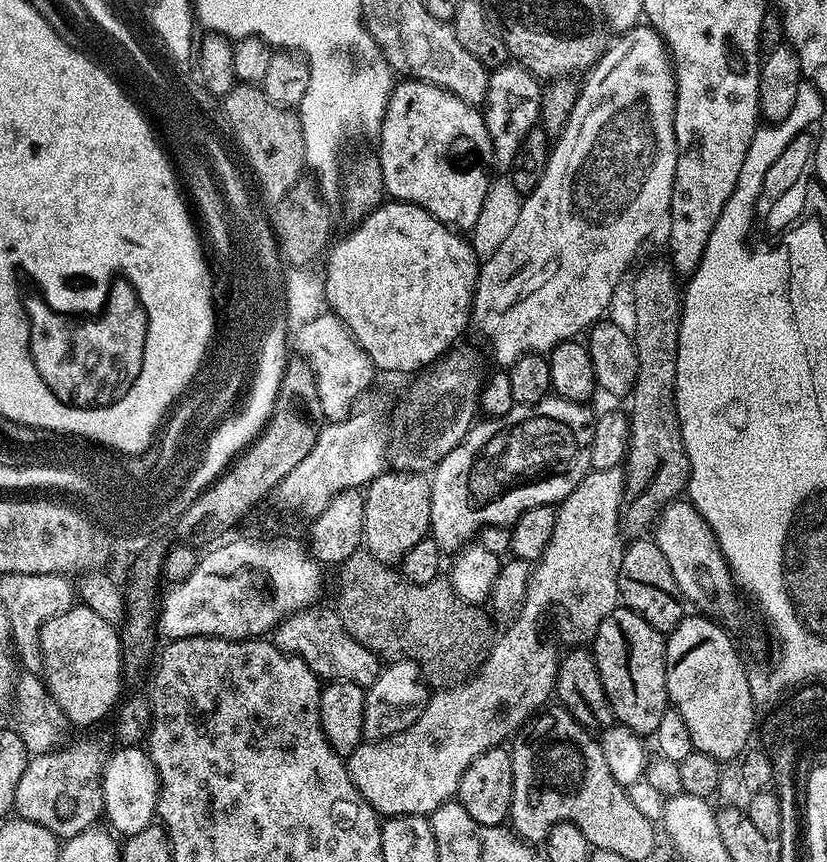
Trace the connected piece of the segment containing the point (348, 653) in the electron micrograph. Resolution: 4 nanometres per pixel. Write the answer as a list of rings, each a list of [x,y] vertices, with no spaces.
[[[320,607],[305,608],[304,611],[295,612],[281,620],[271,633],[272,643],[278,650],[306,662],[306,666],[310,666],[312,673],[321,681],[345,680],[367,690],[380,677],[380,657],[375,656],[366,646],[362,646],[362,642],[354,639],[342,626],[339,616]]]

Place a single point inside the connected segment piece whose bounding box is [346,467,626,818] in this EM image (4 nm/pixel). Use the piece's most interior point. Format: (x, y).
(574, 585)

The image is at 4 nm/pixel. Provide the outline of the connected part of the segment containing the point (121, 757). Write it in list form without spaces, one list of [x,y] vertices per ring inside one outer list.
[[[120,746],[117,749],[117,752],[113,751],[109,755],[108,763],[104,765],[103,815],[106,820],[108,816],[109,822],[107,821],[107,823],[121,837],[127,838],[146,830],[146,826],[153,823],[156,816],[156,800],[160,797],[160,779],[154,762],[148,757],[148,753],[143,747]]]

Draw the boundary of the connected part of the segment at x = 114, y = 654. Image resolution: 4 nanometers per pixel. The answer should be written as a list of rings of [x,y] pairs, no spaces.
[[[73,606],[65,613],[45,621],[40,628],[40,640],[48,695],[56,701],[71,723],[73,720],[76,724],[96,724],[108,711],[109,715],[117,707],[121,699],[122,649],[119,631],[108,624],[106,618],[98,618],[98,614],[87,606]]]

